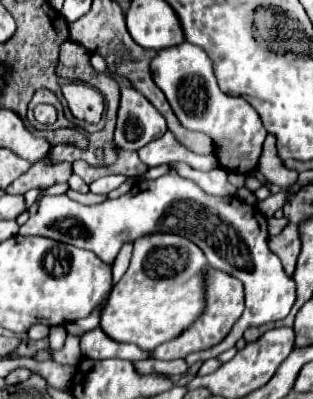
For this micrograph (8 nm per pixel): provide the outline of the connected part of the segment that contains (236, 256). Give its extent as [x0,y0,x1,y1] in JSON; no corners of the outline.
[19,171,295,365]

